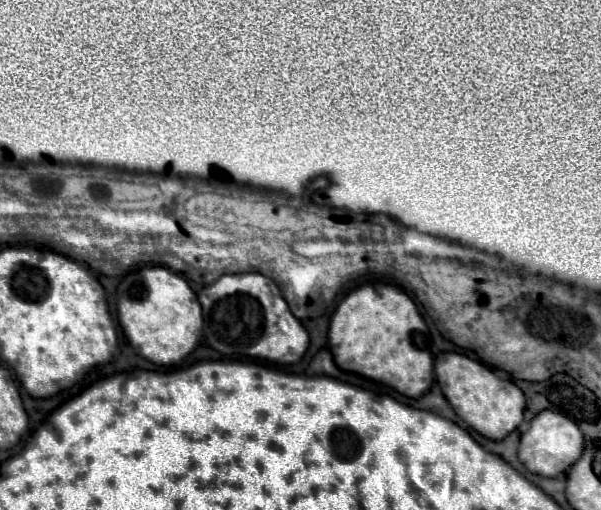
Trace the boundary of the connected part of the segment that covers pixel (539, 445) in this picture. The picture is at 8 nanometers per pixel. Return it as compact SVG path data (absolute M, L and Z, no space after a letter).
M545 409L535 415L529 429L521 435L521 443L519 443L521 463L529 471L543 477L557 477L559 473L563 473L569 465L577 461L577 457L581 457L581 451L583 451L583 433L579 431L579 427L567 414L551 409Z

